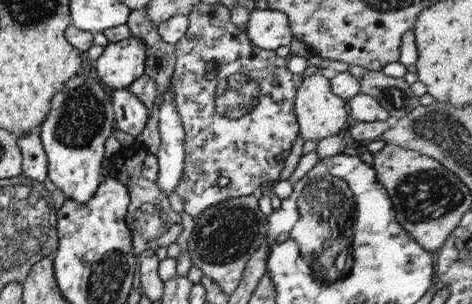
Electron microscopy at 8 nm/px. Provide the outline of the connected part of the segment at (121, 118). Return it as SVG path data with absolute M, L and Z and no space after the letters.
M128 89L110 91L115 128L135 137L144 128L148 109Z

